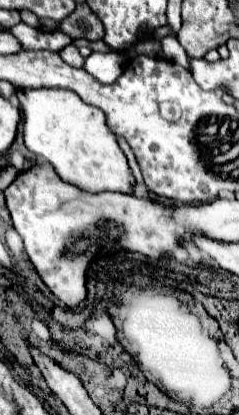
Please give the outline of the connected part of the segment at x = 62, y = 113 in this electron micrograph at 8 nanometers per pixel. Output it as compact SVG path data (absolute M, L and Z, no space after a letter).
M21 89L17 91L17 101L25 123L25 145L37 157L49 161L63 181L87 193L133 193L137 181L115 135L105 125L105 113L101 109L83 103L69 89Z

